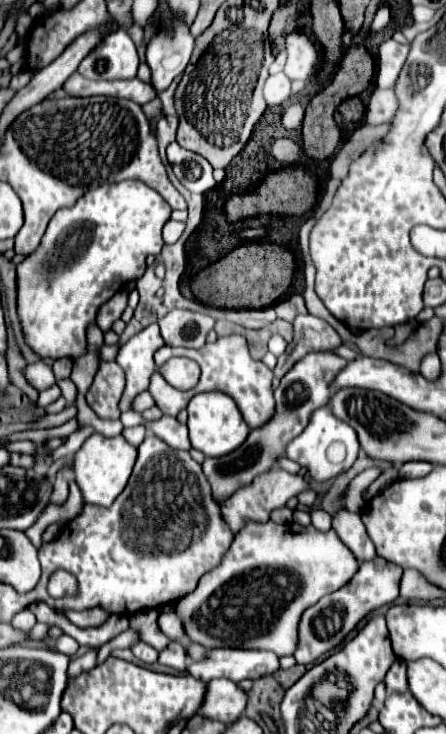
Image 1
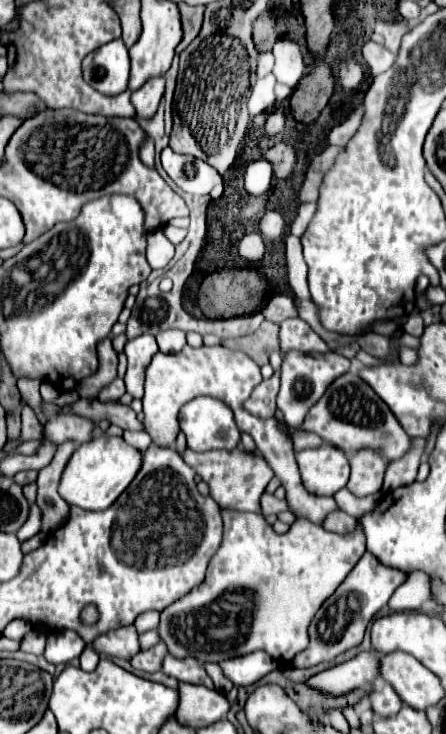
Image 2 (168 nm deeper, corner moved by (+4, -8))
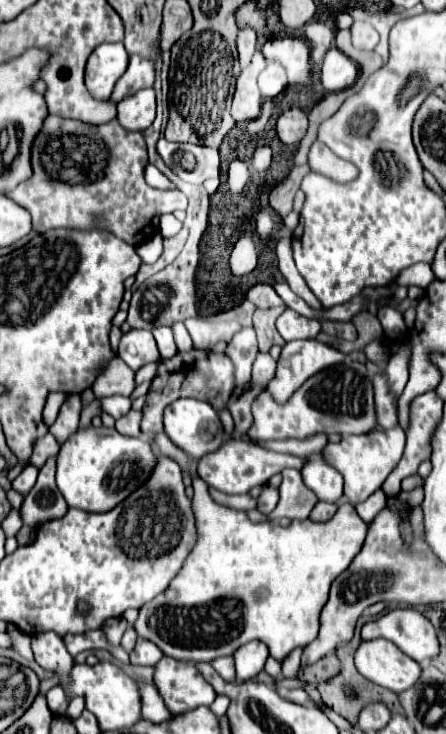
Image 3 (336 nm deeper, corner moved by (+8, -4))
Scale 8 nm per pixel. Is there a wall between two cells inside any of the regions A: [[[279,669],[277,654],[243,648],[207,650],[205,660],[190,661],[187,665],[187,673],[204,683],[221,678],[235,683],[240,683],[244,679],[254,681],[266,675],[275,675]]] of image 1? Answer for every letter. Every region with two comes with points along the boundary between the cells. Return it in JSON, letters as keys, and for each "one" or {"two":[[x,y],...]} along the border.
{"A":"one"}

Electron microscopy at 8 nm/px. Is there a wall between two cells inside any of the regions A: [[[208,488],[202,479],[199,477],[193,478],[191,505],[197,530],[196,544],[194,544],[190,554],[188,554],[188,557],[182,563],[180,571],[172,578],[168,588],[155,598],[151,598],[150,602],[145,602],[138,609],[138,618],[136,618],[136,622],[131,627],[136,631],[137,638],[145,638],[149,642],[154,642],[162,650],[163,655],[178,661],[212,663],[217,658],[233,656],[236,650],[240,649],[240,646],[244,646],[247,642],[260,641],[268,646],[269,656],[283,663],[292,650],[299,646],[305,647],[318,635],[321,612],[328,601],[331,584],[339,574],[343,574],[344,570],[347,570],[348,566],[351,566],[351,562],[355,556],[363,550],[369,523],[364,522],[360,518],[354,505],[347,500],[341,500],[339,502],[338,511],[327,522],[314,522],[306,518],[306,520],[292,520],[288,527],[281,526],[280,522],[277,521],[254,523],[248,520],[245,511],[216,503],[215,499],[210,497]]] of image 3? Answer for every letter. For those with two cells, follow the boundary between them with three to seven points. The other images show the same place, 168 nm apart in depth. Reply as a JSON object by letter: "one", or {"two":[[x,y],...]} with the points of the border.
{"A":"one"}

